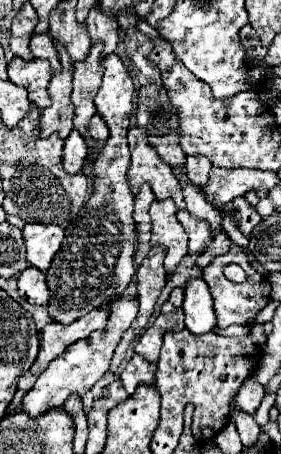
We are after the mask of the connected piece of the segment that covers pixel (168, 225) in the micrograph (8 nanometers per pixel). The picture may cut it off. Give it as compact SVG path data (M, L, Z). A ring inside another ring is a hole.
M153 200L149 208L149 216L153 222L153 236L151 246L165 248L165 270L173 274L179 260L187 254L187 240L185 230L181 228L177 216L177 208L173 200Z

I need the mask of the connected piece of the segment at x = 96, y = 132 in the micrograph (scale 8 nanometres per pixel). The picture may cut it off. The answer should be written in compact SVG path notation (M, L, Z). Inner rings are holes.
M95 114L89 122L89 136L93 136L93 140L105 140L109 136L109 128L99 114Z

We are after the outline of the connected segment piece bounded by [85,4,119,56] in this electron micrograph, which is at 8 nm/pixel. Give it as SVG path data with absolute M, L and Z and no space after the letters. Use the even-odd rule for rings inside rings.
M95 4L89 10L89 16L87 16L85 22L87 22L87 30L89 30L89 36L91 36L93 44L103 42L105 44L103 56L111 54L117 48L117 42L119 42L117 20L113 20L113 16L105 16L105 12L101 12L101 6Z

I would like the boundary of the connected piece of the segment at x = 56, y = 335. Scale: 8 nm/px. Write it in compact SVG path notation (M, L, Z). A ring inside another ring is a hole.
M109 304L93 310L91 314L79 318L77 322L73 322L69 326L63 326L63 324L57 324L57 322L47 324L39 334L41 336L39 356L33 362L33 366L29 368L29 372L19 378L15 398L11 400L11 404L7 408L7 414L11 414L13 410L17 410L21 406L21 398L25 396L25 392L29 392L29 388L33 388L37 376L41 376L41 372L45 372L45 368L49 366L51 360L55 360L61 352L65 352L65 348L69 348L77 340L87 338L91 332L105 328L107 318L109 318Z

